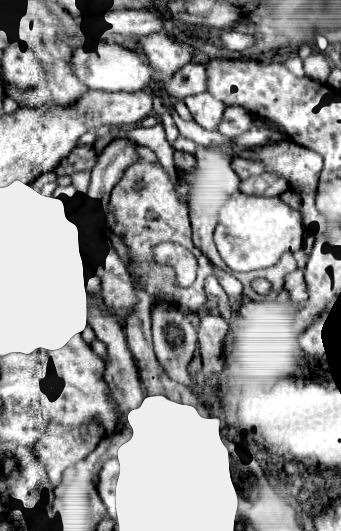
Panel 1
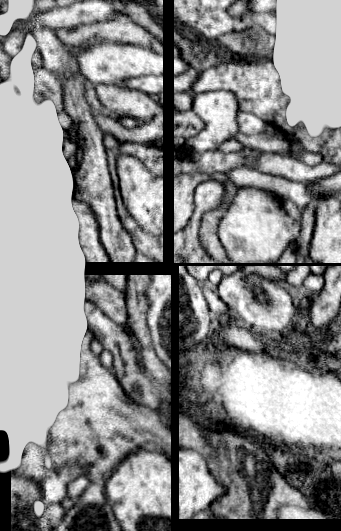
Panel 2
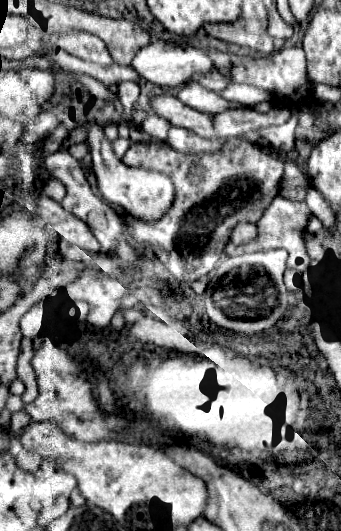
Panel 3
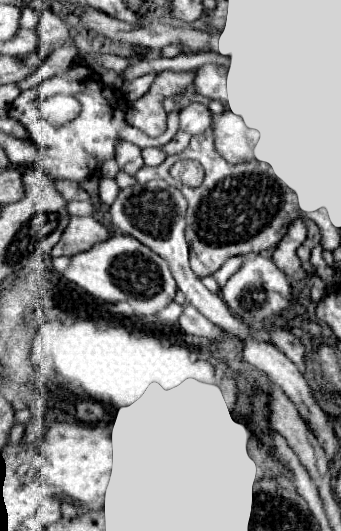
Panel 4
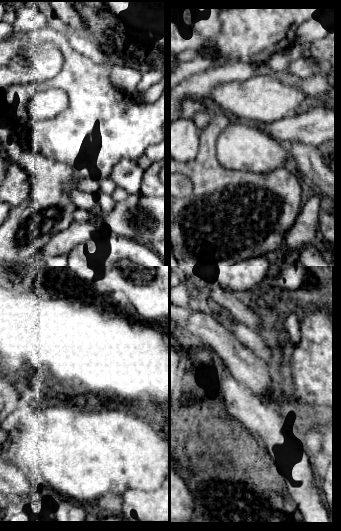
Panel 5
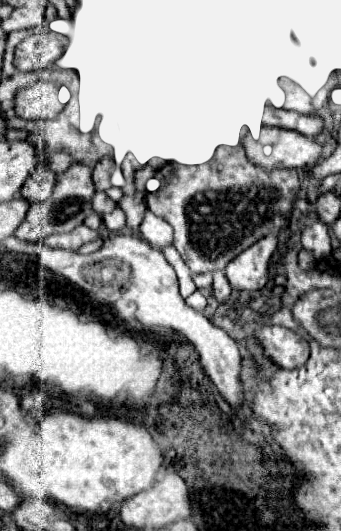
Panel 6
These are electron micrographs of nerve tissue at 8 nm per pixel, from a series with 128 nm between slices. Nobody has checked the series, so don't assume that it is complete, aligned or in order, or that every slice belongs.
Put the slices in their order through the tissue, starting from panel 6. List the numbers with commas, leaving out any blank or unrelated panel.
6, 5, 4, 3, 2, 1

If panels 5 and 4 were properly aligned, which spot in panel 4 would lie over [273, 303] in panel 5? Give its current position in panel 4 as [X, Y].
[283, 313]

